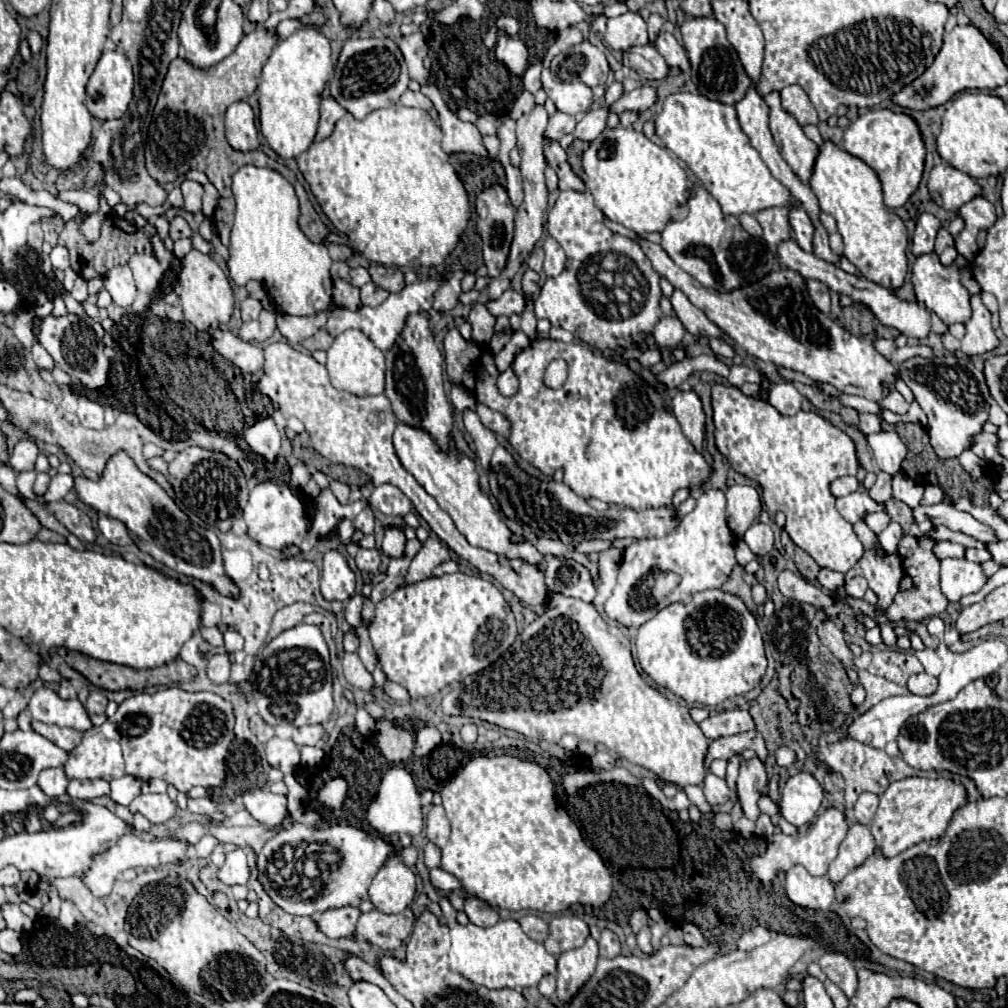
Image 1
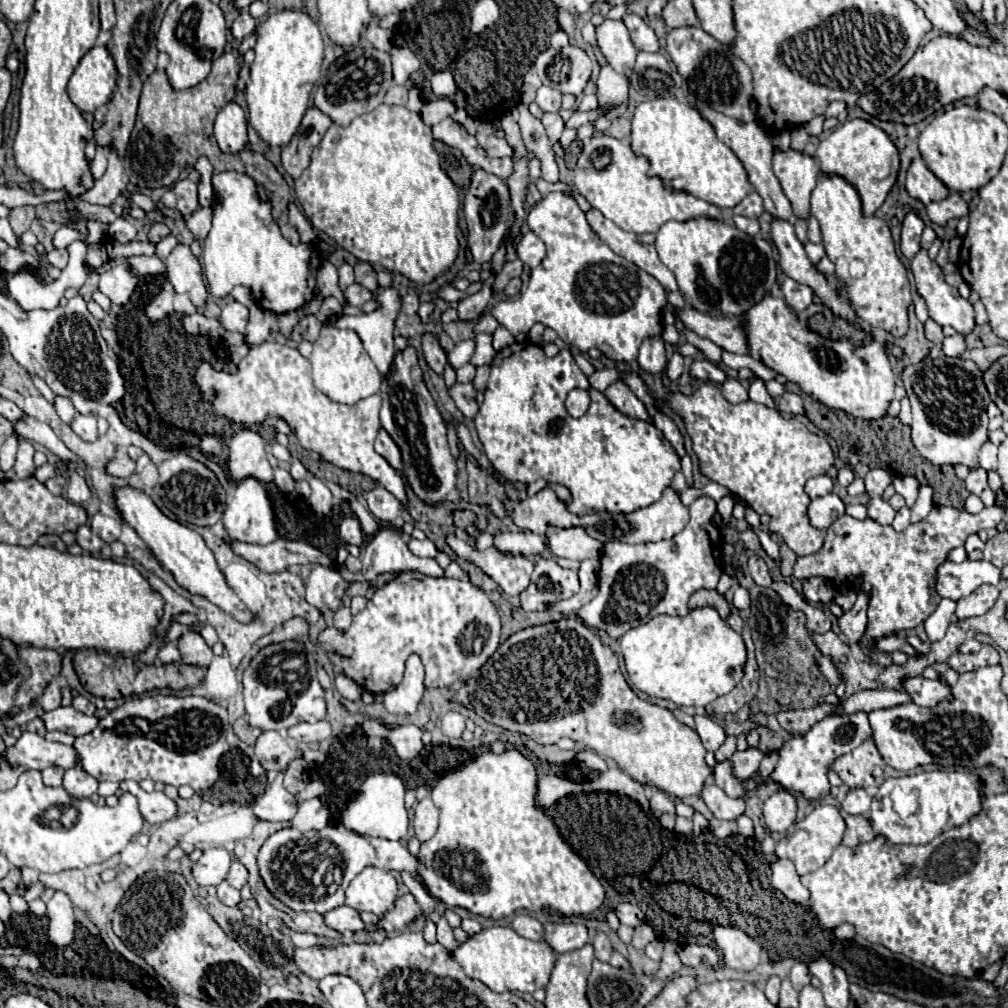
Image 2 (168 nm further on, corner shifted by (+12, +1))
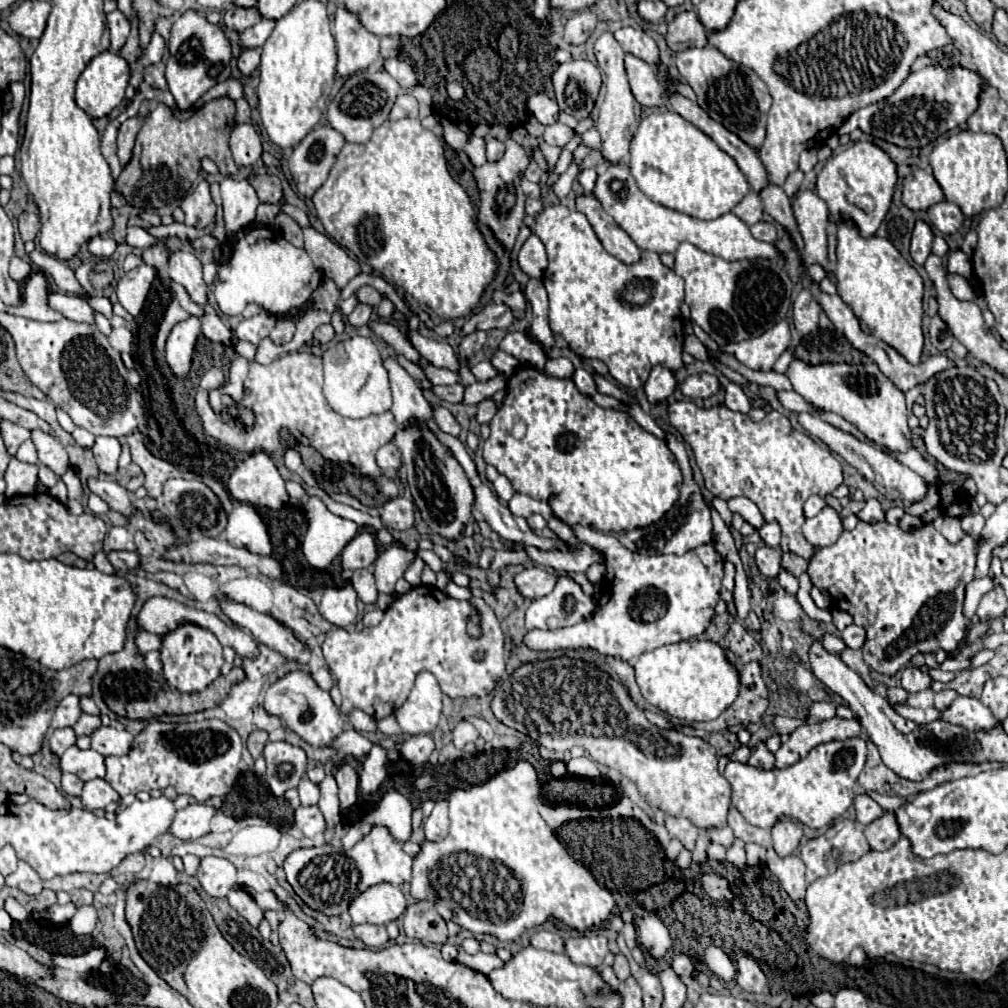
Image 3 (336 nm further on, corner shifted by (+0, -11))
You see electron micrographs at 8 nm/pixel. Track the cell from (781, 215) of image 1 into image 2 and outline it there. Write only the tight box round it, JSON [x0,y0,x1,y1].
[733,192,763,218]

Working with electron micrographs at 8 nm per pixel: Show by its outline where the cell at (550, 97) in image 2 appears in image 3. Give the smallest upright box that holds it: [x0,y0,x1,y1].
[527,94,561,124]

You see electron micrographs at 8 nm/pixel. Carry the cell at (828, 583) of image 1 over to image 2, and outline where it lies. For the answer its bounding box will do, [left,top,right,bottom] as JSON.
[793,506,1005,648]

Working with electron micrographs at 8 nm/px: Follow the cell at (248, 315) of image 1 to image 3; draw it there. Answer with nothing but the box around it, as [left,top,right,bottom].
[235,312,277,344]

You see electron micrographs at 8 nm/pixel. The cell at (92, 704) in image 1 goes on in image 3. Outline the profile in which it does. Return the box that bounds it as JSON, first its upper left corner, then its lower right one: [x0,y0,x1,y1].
[73,714,101,736]

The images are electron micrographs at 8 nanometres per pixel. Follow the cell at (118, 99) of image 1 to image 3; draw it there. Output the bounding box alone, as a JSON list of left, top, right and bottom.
[75,52,129,118]

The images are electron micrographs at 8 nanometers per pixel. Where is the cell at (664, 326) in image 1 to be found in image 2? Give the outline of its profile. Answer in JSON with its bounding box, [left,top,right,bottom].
[637,338,667,374]

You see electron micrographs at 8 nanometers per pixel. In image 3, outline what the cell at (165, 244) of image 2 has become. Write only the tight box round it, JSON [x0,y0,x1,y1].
[117,264,157,316]

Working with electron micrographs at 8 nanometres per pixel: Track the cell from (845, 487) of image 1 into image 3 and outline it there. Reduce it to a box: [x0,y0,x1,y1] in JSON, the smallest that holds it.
[803,496,827,518]

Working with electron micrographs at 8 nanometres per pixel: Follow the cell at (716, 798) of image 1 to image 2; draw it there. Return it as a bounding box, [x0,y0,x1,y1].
[701,782,745,822]

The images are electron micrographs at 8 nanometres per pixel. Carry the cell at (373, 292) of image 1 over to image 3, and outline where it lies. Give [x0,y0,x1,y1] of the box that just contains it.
[347,304,373,326]

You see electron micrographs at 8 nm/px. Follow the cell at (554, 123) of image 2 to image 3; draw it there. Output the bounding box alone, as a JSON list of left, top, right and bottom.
[543,122,573,146]

